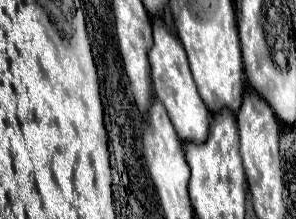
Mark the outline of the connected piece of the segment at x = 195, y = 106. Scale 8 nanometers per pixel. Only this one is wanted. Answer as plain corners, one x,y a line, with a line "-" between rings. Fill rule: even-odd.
153,17
153,45
149,49
149,63
151,63
151,77
153,77
153,89
155,95
163,101
175,129
181,141
205,141
209,133
209,119
211,113
201,101
197,87
191,77
191,69
185,57
185,49
181,49
181,41
177,35
173,35
161,17

